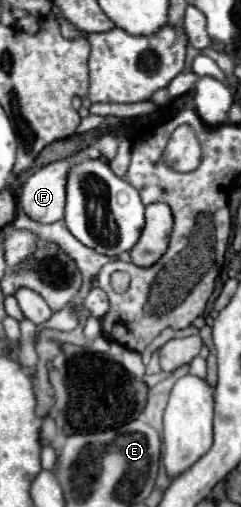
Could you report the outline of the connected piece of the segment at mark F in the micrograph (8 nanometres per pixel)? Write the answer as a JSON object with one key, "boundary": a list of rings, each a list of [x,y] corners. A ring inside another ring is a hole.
{"boundary":[[[52,162],[30,174],[22,186],[20,206],[36,222],[56,222],[64,218],[68,162]]]}

